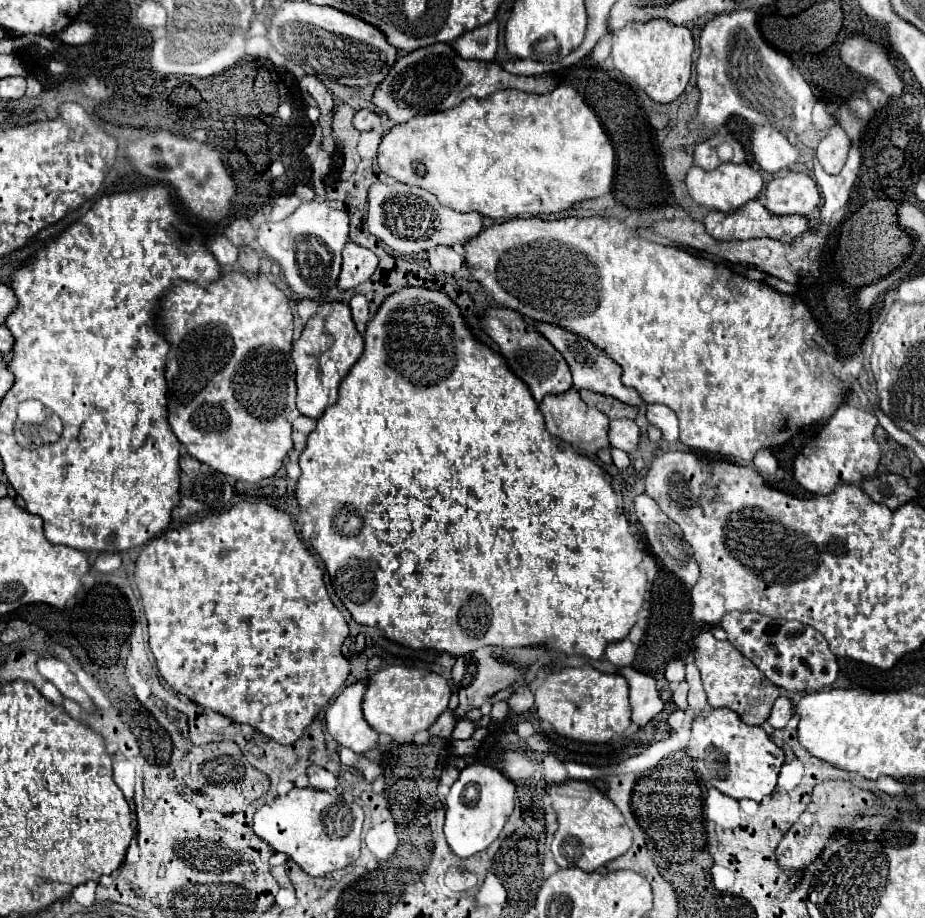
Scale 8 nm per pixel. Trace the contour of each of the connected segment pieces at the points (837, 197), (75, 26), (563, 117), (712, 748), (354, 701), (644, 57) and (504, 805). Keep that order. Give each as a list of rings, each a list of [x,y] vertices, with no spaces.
[[[859,142],[852,144],[846,164],[836,177],[830,177],[828,173],[824,173],[822,167],[818,165],[816,157],[814,157],[812,171],[814,171],[816,183],[822,191],[822,197],[824,197],[824,205],[820,209],[824,223],[830,221],[832,213],[836,213],[840,207],[846,205],[846,201],[850,197],[850,189],[858,177],[860,165],[862,165],[862,148]]]
[[[74,21],[64,31],[58,33],[58,39],[68,45],[84,45],[84,43],[92,41],[94,37],[96,37],[96,29],[82,21]]]
[[[561,82],[554,91],[546,93],[546,95],[532,95],[532,93],[524,93],[518,89],[502,89],[492,93],[488,99],[464,99],[460,103],[460,107],[448,109],[448,111],[440,111],[440,113],[428,113],[428,115],[416,115],[414,119],[410,119],[408,123],[402,125],[394,125],[380,143],[380,151],[378,151],[378,165],[382,169],[382,173],[386,173],[388,177],[394,177],[400,183],[406,185],[414,185],[414,187],[422,187],[430,193],[434,193],[438,197],[440,203],[460,211],[460,213],[470,213],[476,211],[484,217],[490,219],[510,219],[510,217],[518,217],[520,213],[530,213],[530,215],[550,215],[550,213],[560,213],[566,209],[572,209],[576,203],[584,201],[584,199],[596,199],[602,195],[608,195],[613,189],[613,179],[615,175],[615,151],[600,125],[600,121],[596,119],[596,115],[588,109],[588,105],[584,103],[583,97],[580,97],[578,91],[567,82]]]
[[[710,709],[694,717],[688,753],[702,779],[736,801],[752,799],[760,803],[774,791],[776,777],[784,763],[784,751],[774,745],[762,727],[742,723],[742,719],[728,709]]]
[[[358,681],[346,687],[336,701],[326,709],[326,729],[338,745],[352,749],[354,753],[366,753],[378,749],[378,735],[364,723],[360,703],[366,681]]]
[[[652,19],[652,23],[628,23],[612,37],[612,61],[614,67],[638,89],[642,89],[656,103],[672,103],[688,85],[692,69],[694,39],[684,25],[664,23],[664,19]]]
[[[482,763],[468,765],[446,795],[444,835],[452,853],[460,859],[468,859],[488,849],[500,835],[506,819],[514,809],[514,795],[514,783],[508,777],[504,777],[498,769],[484,767]]]

